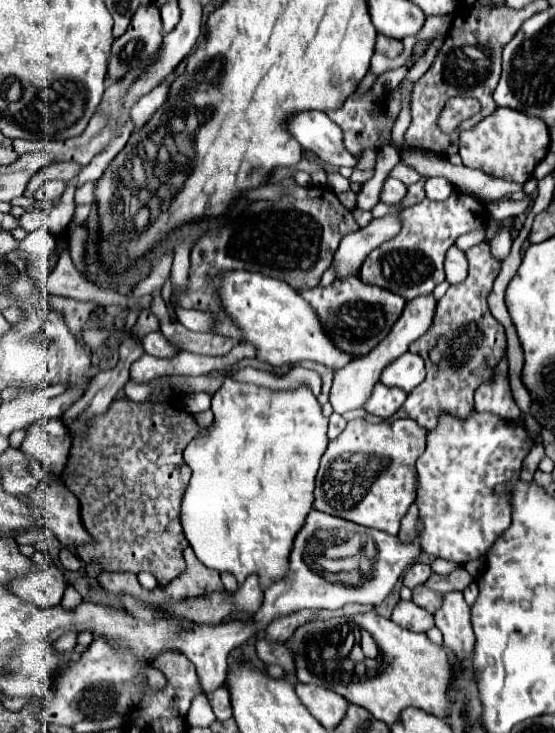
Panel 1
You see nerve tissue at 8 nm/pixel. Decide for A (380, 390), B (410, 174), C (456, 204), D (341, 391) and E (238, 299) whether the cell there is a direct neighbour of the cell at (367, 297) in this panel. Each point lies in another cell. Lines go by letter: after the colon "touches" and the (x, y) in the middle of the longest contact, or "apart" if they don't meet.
A: apart
B: apart
C: touches (382, 287)
D: touches (384, 338)
E: touches (321, 325)

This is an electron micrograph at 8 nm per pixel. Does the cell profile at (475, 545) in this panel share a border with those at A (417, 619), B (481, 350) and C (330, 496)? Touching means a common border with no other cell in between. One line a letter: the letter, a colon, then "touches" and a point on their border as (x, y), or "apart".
A: apart
B: touches (450, 415)
C: touches (415, 466)

